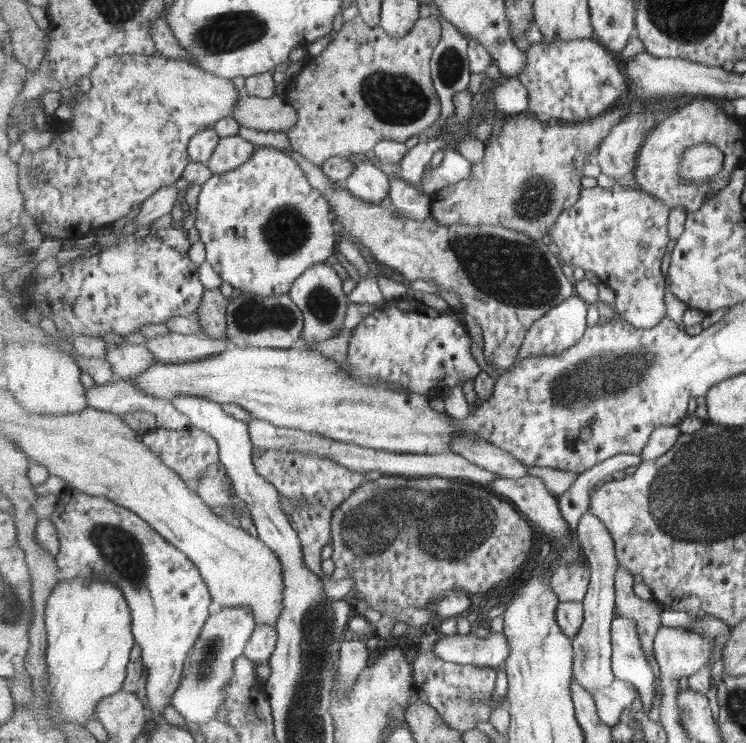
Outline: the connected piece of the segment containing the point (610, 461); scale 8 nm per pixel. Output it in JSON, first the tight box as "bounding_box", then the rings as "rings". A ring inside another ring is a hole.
{"bounding_box":[558,454,643,538],"rings":[[[624,454],[608,458],[600,464],[596,464],[591,470],[586,470],[579,475],[577,482],[565,492],[558,496],[561,514],[565,522],[569,524],[569,536],[578,538],[578,527],[581,518],[591,506],[590,495],[593,488],[600,482],[613,481],[615,472],[623,472],[631,466],[637,466],[643,462],[641,454]]]}

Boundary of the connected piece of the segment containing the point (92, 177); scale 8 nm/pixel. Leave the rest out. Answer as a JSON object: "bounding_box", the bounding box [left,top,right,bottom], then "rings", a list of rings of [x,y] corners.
{"bounding_box":[15,54,242,238],"rings":[[[124,54],[114,55],[112,58],[105,58],[98,65],[93,74],[89,77],[92,81],[92,87],[88,92],[77,93],[77,108],[73,109],[73,126],[69,132],[65,132],[61,136],[61,140],[57,140],[54,136],[51,144],[42,144],[38,151],[31,151],[27,148],[18,148],[15,157],[18,162],[20,171],[20,189],[24,192],[25,197],[25,217],[36,224],[40,232],[44,236],[50,238],[73,238],[75,232],[94,233],[96,229],[107,224],[114,225],[117,222],[124,222],[133,215],[133,206],[142,204],[148,198],[151,198],[158,189],[175,185],[179,178],[183,177],[186,167],[190,163],[190,154],[188,146],[193,137],[202,130],[213,129],[216,124],[223,118],[232,117],[235,112],[235,106],[239,102],[239,96],[242,90],[237,90],[235,84],[230,79],[219,77],[209,73],[190,62],[183,60],[173,60],[166,56],[147,56],[142,54]]]}

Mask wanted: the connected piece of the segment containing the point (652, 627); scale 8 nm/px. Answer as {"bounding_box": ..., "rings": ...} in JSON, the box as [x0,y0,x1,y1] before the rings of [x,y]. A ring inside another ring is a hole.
{"bounding_box":[615,567,664,662],"rings":[[[619,567],[615,574],[616,610],[617,614],[625,618],[632,618],[637,623],[641,644],[645,655],[651,662],[654,652],[654,640],[662,627],[664,606],[659,602],[643,600],[635,594],[635,578],[628,568]]]}

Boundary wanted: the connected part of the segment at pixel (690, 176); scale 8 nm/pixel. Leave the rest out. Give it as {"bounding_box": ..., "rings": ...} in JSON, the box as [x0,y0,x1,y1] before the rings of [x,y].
{"bounding_box":[681,142,725,184],"rings":[[[700,142],[682,154],[681,175],[687,183],[704,184],[715,179],[725,165],[724,152],[713,143]]]}

